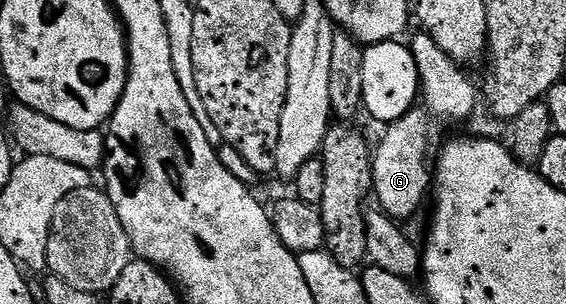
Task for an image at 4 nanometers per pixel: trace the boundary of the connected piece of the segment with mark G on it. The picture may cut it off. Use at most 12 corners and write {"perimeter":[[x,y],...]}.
{"perimeter":[[433,37],[409,39],[421,105],[374,144],[378,210],[404,221],[433,187],[439,123],[475,107],[464,68]]}

